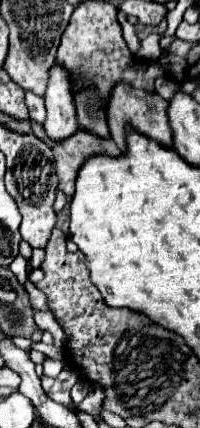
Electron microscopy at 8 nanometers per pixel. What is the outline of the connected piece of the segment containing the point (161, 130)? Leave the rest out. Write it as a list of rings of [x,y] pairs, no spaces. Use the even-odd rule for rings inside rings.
[[[116,84],[110,106],[108,106],[108,124],[112,128],[112,140],[116,140],[116,144],[122,152],[126,152],[126,126],[156,140],[158,144],[164,144],[166,148],[174,148],[172,130],[170,130],[170,122],[168,122],[168,102],[164,98],[160,98],[158,94],[136,90],[128,84]]]

